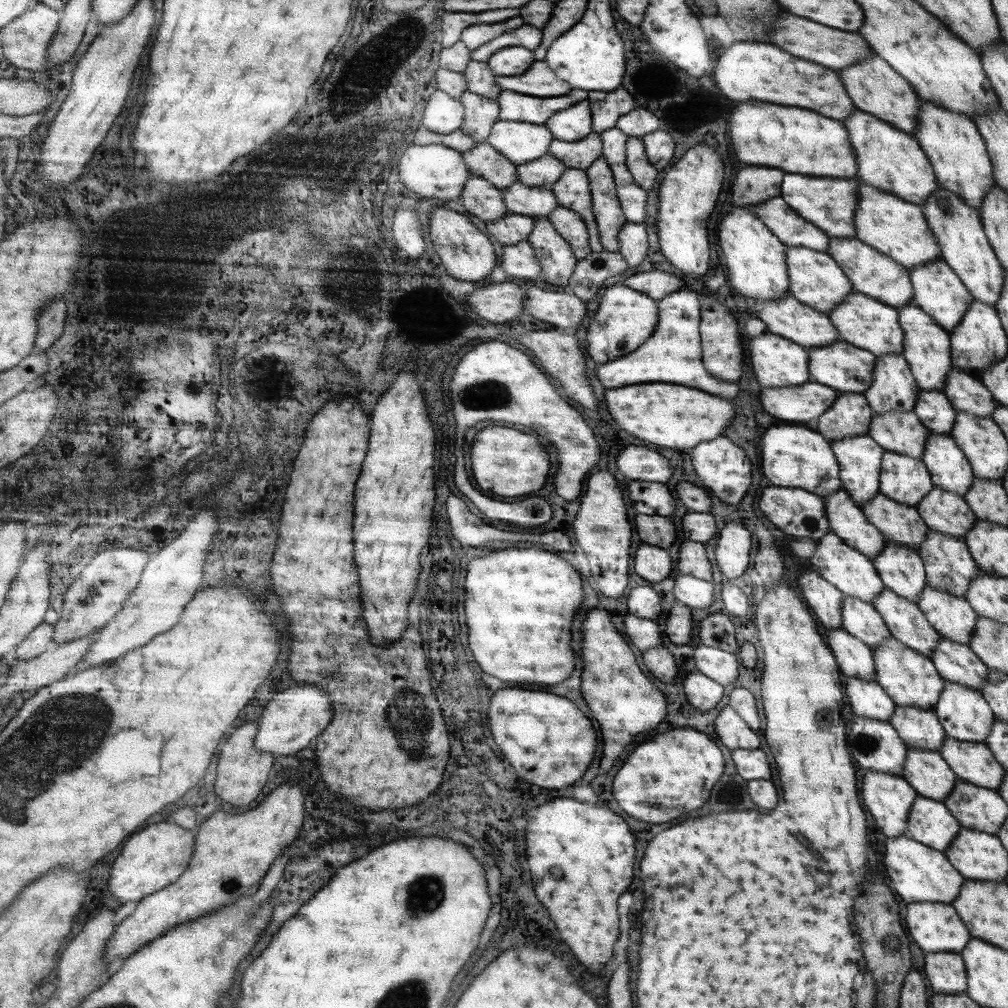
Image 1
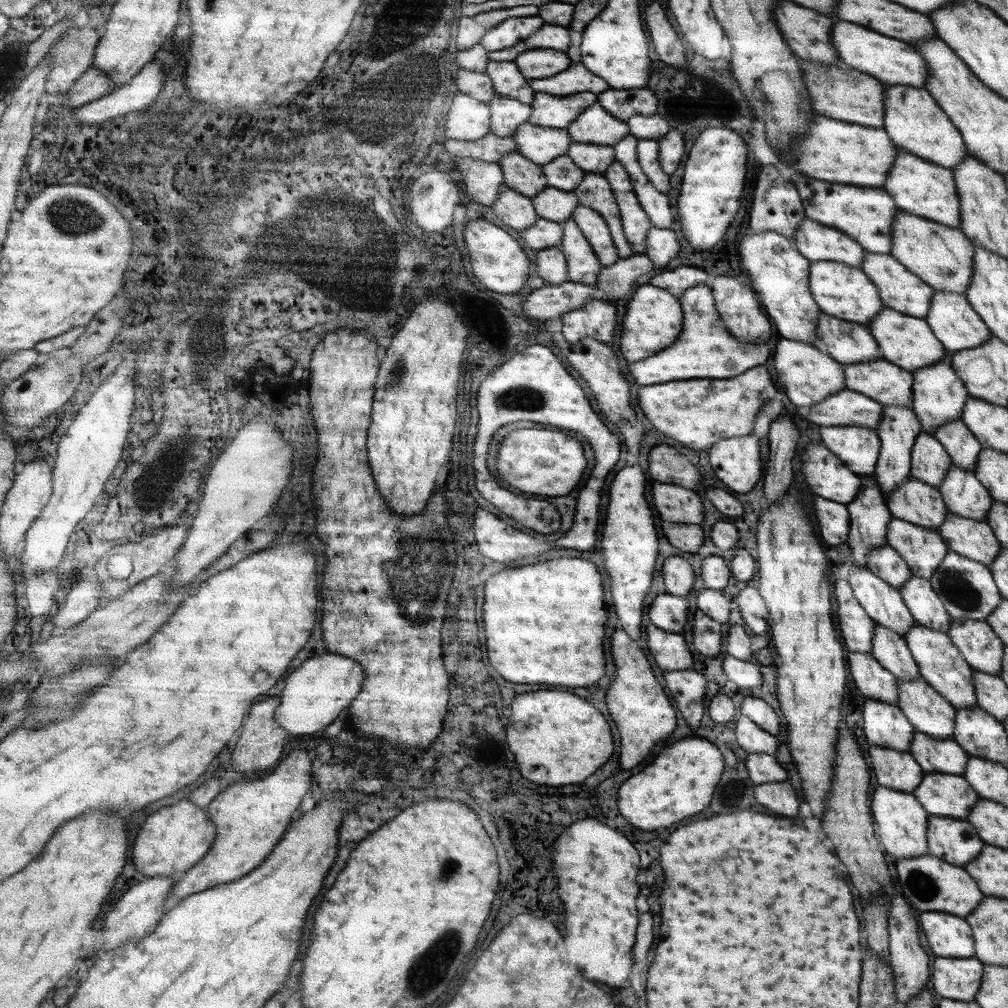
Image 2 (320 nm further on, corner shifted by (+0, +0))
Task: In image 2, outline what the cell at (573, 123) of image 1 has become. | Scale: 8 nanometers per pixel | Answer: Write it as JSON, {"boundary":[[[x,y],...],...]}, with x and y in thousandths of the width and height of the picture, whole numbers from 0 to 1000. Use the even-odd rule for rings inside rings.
{"boundary":[[[595,103],[585,105],[562,127],[568,142],[608,145],[625,131],[621,120],[604,115]]]}

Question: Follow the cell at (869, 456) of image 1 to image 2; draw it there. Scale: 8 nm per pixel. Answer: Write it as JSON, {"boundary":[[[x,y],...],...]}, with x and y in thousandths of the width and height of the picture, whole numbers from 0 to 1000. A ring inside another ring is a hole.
{"boundary":[[[868,471],[854,472],[853,488],[848,496],[840,501],[843,512],[843,527],[841,528],[840,543],[844,546],[847,560],[852,563],[859,562],[859,550],[867,544],[878,541],[878,532],[881,530],[881,520],[885,511],[881,507],[877,492],[873,489],[872,480]]]}

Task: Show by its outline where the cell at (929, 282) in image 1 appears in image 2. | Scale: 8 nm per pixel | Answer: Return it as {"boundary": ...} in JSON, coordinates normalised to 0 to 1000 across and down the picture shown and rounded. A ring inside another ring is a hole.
{"boundary":[[[935,288],[927,289],[923,301],[923,309],[919,315],[922,317],[920,320],[926,331],[930,333],[933,340],[943,351],[961,345],[973,344],[975,340],[980,339],[982,336],[983,330],[980,328],[979,322],[960,301],[956,292],[936,290]]]}

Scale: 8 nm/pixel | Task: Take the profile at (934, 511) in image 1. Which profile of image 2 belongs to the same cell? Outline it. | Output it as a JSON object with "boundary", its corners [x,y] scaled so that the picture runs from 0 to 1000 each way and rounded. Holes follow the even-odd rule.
{"boundary":[[[940,509],[931,530],[941,546],[979,563],[993,547],[983,522],[971,516]]]}

